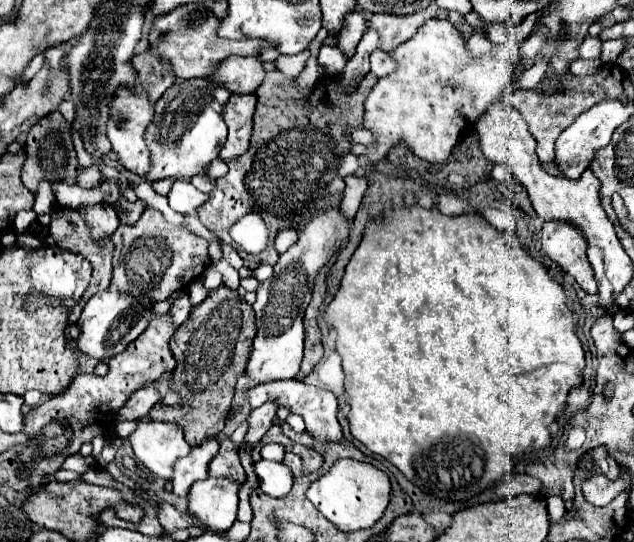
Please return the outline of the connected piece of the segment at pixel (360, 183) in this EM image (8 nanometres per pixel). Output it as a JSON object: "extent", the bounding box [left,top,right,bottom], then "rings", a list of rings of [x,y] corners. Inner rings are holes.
{"extent":[340,174,368,218],"rings":[[[368,174],[362,176],[362,178],[356,178],[356,176],[346,176],[344,182],[346,182],[346,190],[344,190],[344,198],[342,198],[342,204],[340,204],[340,210],[346,218],[354,218],[358,206],[360,206],[360,200],[366,192],[366,180],[368,180]]]}

